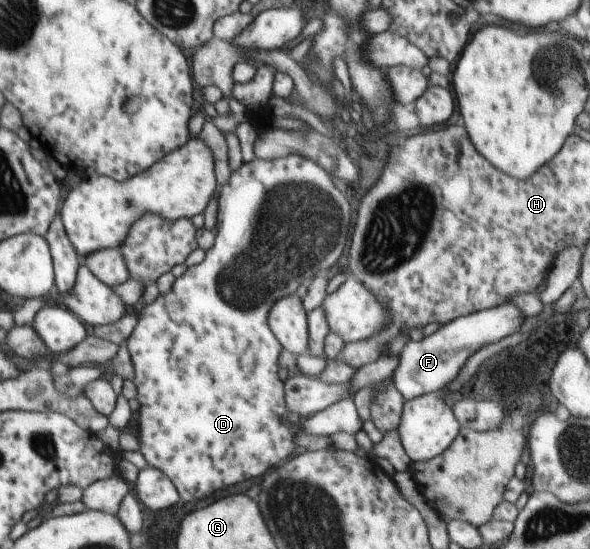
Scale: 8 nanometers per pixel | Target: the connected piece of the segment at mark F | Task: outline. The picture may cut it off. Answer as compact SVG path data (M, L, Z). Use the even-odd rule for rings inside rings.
M513 303L499 304L454 319L421 341L410 341L404 345L399 356L399 364L392 375L394 386L404 397L405 401L439 391L455 379L465 361L485 345L497 343L503 337L517 332L527 321L527 316Z

